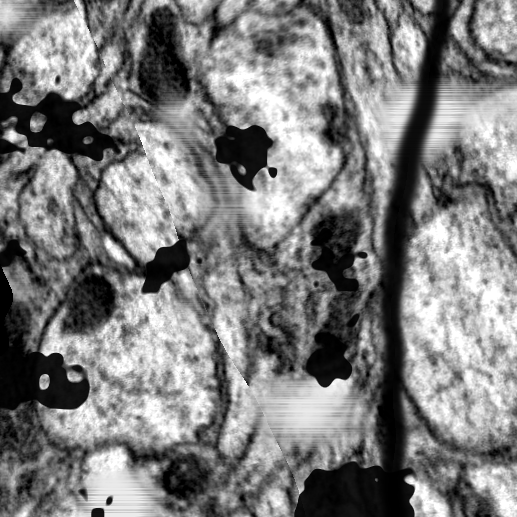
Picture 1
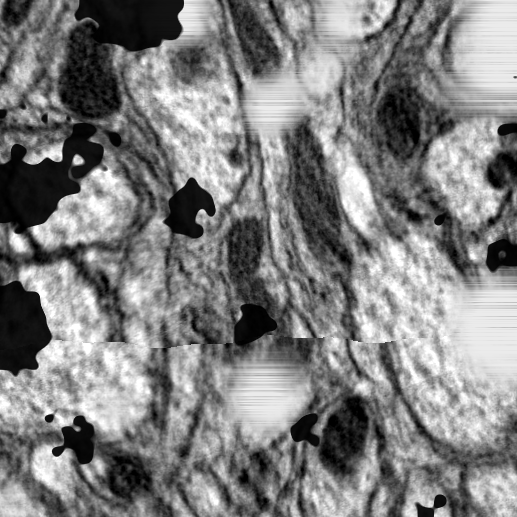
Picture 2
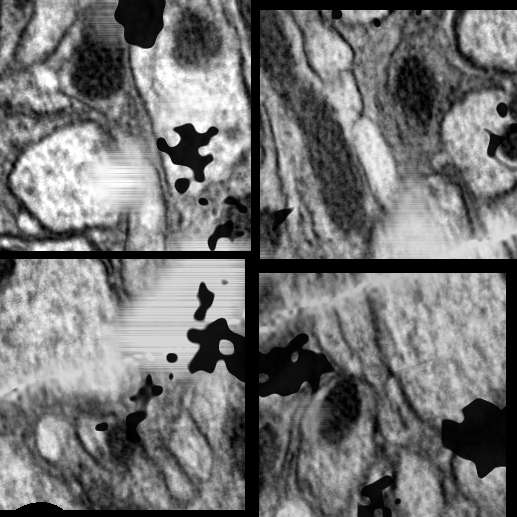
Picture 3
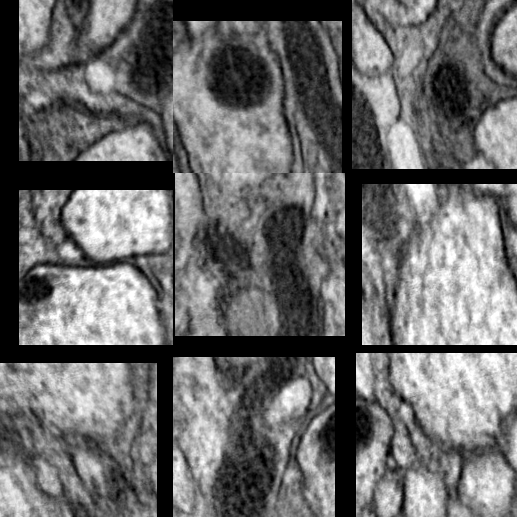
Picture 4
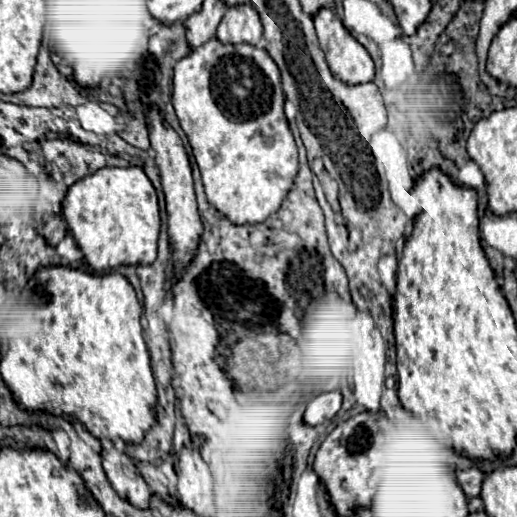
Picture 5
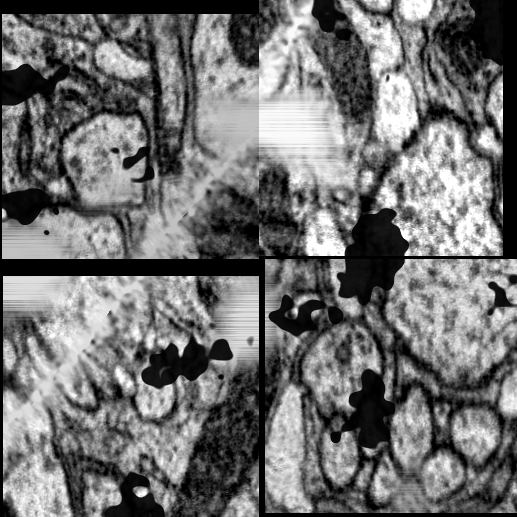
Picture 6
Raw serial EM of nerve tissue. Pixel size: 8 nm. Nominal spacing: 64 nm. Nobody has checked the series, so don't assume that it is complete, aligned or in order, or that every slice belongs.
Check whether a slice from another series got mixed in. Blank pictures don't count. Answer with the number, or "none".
none

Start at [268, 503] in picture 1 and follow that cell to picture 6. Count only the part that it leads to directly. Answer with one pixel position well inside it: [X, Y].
[155, 396]

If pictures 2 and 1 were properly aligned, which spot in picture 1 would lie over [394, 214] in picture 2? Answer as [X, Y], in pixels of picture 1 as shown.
[440, 182]

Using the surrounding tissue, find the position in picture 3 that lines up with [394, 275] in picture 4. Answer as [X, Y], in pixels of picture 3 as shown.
[362, 249]

